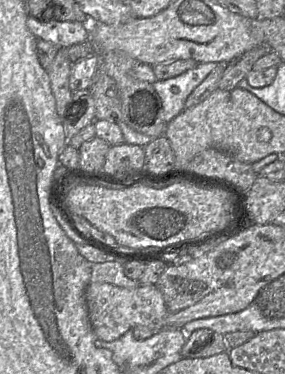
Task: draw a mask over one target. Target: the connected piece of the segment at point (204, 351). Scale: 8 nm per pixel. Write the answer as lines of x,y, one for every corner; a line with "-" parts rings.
199,329
189,334
181,350
182,358
208,358
232,349
225,342
224,335
212,332
209,329

